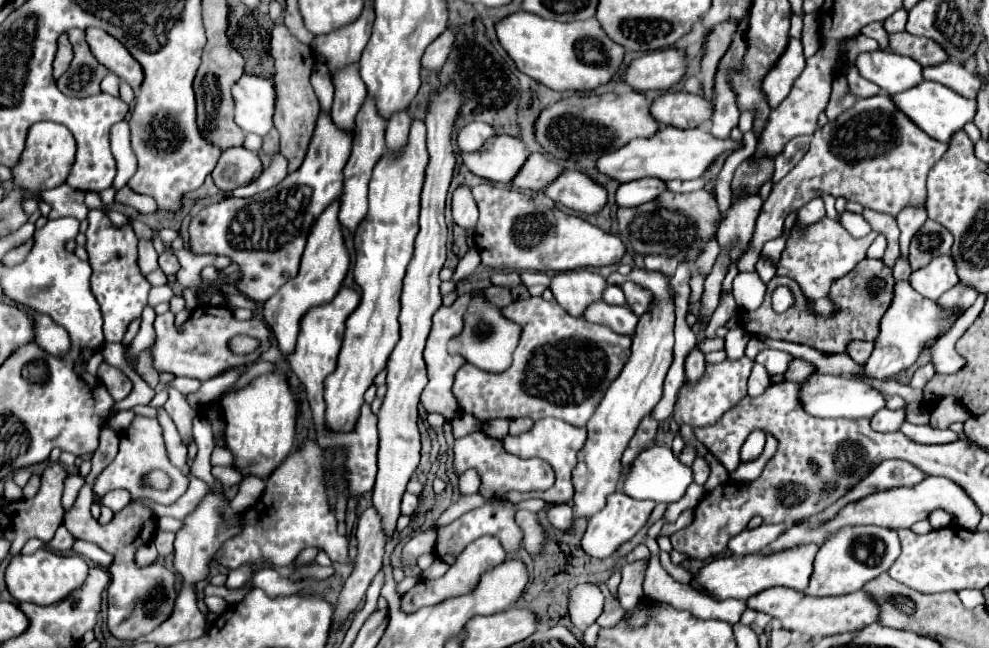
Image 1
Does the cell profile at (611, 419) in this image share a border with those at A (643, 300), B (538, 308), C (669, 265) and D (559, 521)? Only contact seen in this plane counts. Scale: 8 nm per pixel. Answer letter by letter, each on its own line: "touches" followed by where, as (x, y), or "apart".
A: touches (647, 289)
B: touches (611, 382)
C: touches (657, 271)
D: touches (573, 510)

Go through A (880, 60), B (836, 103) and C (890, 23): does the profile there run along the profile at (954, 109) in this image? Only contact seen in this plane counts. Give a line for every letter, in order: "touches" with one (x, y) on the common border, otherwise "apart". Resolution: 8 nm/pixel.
A: touches (907, 88)
B: apart
C: apart

